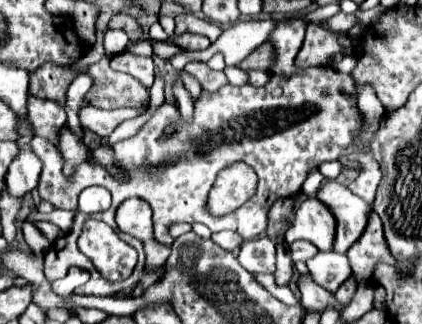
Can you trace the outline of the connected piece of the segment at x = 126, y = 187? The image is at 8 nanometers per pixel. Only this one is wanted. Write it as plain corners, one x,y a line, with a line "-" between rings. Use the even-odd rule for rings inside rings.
292,21
292,23
280,23
278,27
276,27
276,31
270,35
270,39
268,41
272,41
272,45
276,47
276,63
274,63
274,71
272,71
272,77
270,77
270,81
268,81
268,85
264,85
264,87
232,87
232,85
224,85
222,89
218,89
218,91
214,91
214,93
208,93
208,91
202,91
200,93
200,97
194,101
194,113
192,113
192,117
186,121
182,115
180,115
180,111
178,111
178,105
174,105
174,103
168,103
168,101
164,101
154,113
152,113
152,117
148,119
148,123
134,135
134,137
130,137
130,139
124,139
124,141
118,141
118,143
114,143
112,145
112,155
114,155
114,167
116,169
122,169
124,173
126,173
126,181
118,181
112,173
110,173
110,169
106,167
106,165
102,165
102,163
94,163
94,161
86,161
86,163
80,163
80,165
76,165
74,167
74,173
72,173
72,177
66,177
64,173
62,173
62,165
64,165
64,157
62,157
62,153
54,147
54,145
50,145
50,141
46,141
46,139
42,139
42,137
34,137
32,139
32,149
34,149
34,153
42,159
42,163
44,163
44,167
42,167
42,175
40,175
40,183
38,183
38,191
40,191
40,197
42,199
46,199
46,201
50,201
54,207
58,207
58,209
66,209
66,211
74,211
74,225
72,225
72,229
68,231
68,235
62,235
58,241
54,241
52,243
52,247
50,247
50,251
46,251
46,255
44,255
44,275
46,275
46,279
48,281
54,281
54,279
58,279
58,277
64,277
66,275
66,271
68,271
68,267
72,267
72,265
78,265
78,267
86,267
88,271
90,271
90,281
84,285
84,287
78,287
76,289
76,293
80,293
80,295
114,295
114,293
118,293
118,291
122,291
122,289
126,289
126,287
130,287
130,285
144,285
144,287
148,287
148,285
152,285
156,279
158,279
158,275
160,273
154,273
154,275
148,275
146,271
144,271
144,249
142,249
142,243
138,241
138,239
134,239
134,237
130,237
130,235
124,235
122,231
120,231
120,235
122,235
122,239
126,241
126,243
130,243
136,251
138,251
138,265
134,267
134,271
132,271
132,275
130,277
126,277
126,281
106,281
106,277
102,277
102,273
98,273
98,269
94,269
94,263
84,255
84,253
80,253
78,251
78,245
76,245
76,241
78,241
78,237
80,237
80,231
82,231
82,225
84,225
84,221
88,219
88,217
96,217
96,219
102,219
102,221
106,221
108,225
112,225
112,227
116,227
116,221
114,221
114,215
116,215
116,209
118,209
118,205
124,201
124,199
128,199
128,197
140,197
140,199
144,199
146,203
150,203
150,207
152,207
152,211
154,211
154,229
156,229
156,239
158,241
162,241
162,243
166,243
166,245
170,245
172,243
172,237
170,237
170,225
174,225
174,223
190,223
190,225
194,225
194,223
204,223
206,227
210,227
210,231
224,231
224,229
232,229
232,231
236,231
238,235
242,235
242,239
244,241
248,241
248,239
254,239
254,237
258,237
260,233
264,233
264,229
266,229
266,211
270,209
270,205
276,201
276,199
280,199
280,197
294,197
294,195
298,195
300,193
300,187
302,187
302,183
304,183
304,179
306,179
306,175
308,175
308,171
312,169
312,167
318,167
320,163
324,163
324,161
330,161
330,159
338,159
340,155
346,155
346,153
354,153
358,147
360,147
360,141
358,141
358,129
360,129
360,113
358,113
358,107
356,107
356,103
350,99
350,95
354,93
354,81
352,81
352,77
350,75
346,75
346,73
340,73
340,71
336,71
336,69
332,69
332,67
312,67
312,69
298,69
296,65
294,65
294,57
296,57
296,53
298,53
298,45
302,43
302,39
304,39
304,29
306,29
306,23
302,23
302,21
-
210,117
212,117
212,123
216,125
216,133
210,133
-
170,123
174,123
174,131
172,133
168,133
166,135
166,127
170,125
-
236,161
242,161
242,163
246,163
246,165
250,165
252,169
254,169
254,173
258,175
258,187
256,187
256,193
246,201
241,207
238,207
236,211
232,211
230,215
224,215
224,217
212,217
212,215
208,215
206,213
206,209
204,209
204,205
206,205
206,199
208,199
208,193
210,193
210,189
212,189
212,185
214,185
214,181
216,181
216,177
218,177
218,173
224,169
224,167
228,167
228,165
232,165
232,163
236,163
-
88,185
104,185
110,193
112,193
112,205
110,205
110,209
108,211
102,211
102,213
94,213
94,215
86,215
86,213
82,213
80,209
78,209
78,195
80,195
80,191
82,189
86,189

